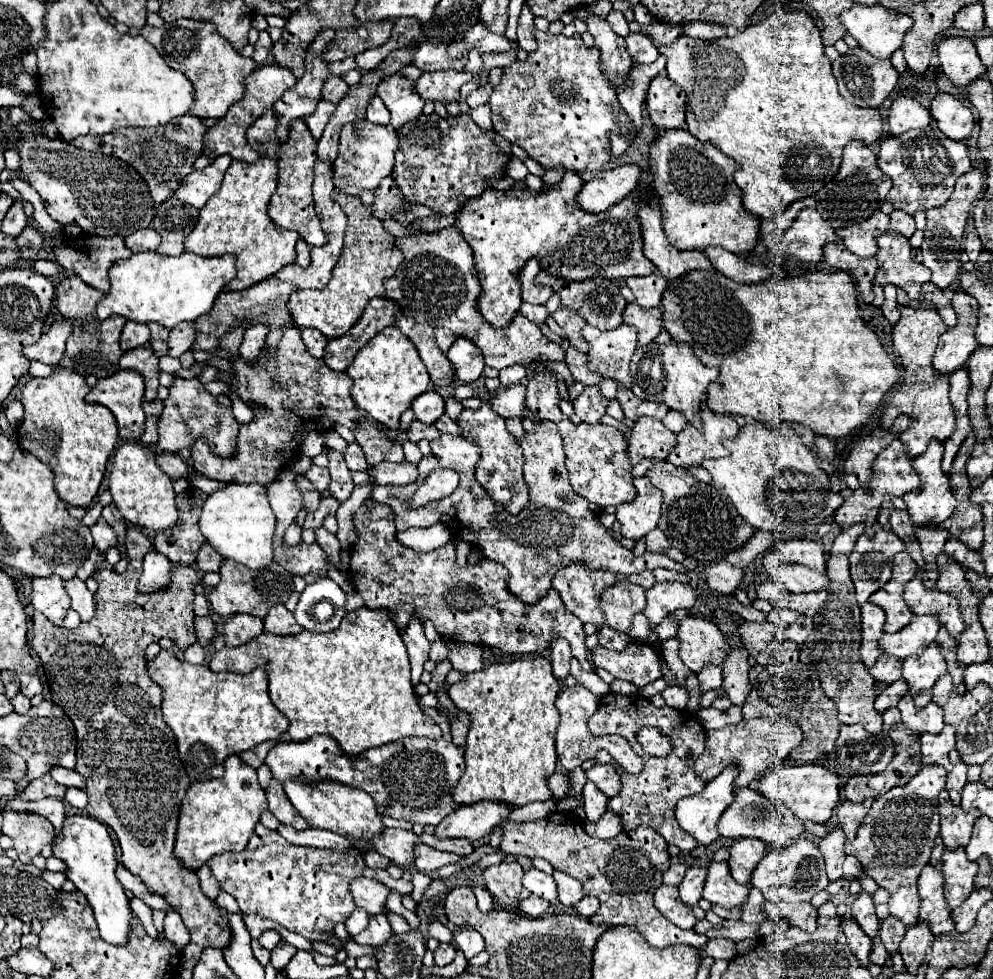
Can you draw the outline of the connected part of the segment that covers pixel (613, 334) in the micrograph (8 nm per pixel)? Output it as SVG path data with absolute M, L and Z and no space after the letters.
M587 324L583 328L583 338L589 340L589 360L591 368L601 376L613 378L615 382L631 388L629 362L637 348L637 328L629 324L621 324L615 330L601 332Z

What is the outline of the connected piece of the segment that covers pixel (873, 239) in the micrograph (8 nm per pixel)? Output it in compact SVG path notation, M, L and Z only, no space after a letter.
M855 224L849 228L839 228L837 236L845 246L857 256L875 256L877 254L877 232L865 224Z

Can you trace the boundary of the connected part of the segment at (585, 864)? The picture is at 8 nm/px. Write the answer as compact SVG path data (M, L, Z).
M553 812L543 820L535 822L503 822L501 852L527 858L545 858L553 864L555 870L565 872L581 882L587 896L595 896L601 902L601 918L591 918L597 926L635 926L651 946L667 948L675 944L705 946L707 936L697 934L695 930L681 930L669 922L653 906L653 892L663 884L663 872L669 868L669 852L665 838L655 832L655 828L639 826L629 832L621 832L613 840L597 840L589 836L583 828L583 822L573 812Z

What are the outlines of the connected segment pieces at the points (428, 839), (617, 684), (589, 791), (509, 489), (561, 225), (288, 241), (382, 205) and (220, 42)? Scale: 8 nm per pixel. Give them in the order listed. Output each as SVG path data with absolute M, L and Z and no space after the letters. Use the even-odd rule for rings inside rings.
M421 834L421 842L425 842L427 846L433 846L437 850L447 850L447 852L455 852L461 856L467 856L469 852L473 852L473 844L465 838L449 838L449 840L441 840L437 836L431 834Z
M613 680L610 684L610 690L616 694L623 694L627 696L635 695L637 693L637 687L631 682L625 680Z
M587 780L587 784L583 786L583 804L585 804L585 814L587 814L589 822L597 822L605 814L607 802L609 802L609 798L601 796L601 792L597 792L597 788L593 788L593 782Z
M483 400L483 406L477 410L463 410L461 416L457 418L457 422L463 428L463 436L477 440L479 448L481 448L481 460L475 468L475 476L481 482L481 486L489 492L489 496L493 496L493 500L505 504L505 508L511 514L517 514L525 504L527 504L527 484L523 480L523 452L519 446L519 440L511 436L511 432L505 428L505 418L497 416L497 412L493 412L491 404L487 400Z
M565 172L559 184L543 186L539 192L533 192L531 188L521 190L497 190L487 188L479 198L469 200L459 210L459 222L455 224L461 232L461 236L473 248L475 254L475 268L479 274L479 282L483 286L483 294L479 298L479 310L487 322L491 322L497 328L503 328L511 322L515 312L519 310L519 296L521 296L521 284L517 282L517 272L525 266L529 258L539 258L543 268L551 268L553 276L561 276L565 280L585 280L585 278L631 278L631 276L649 276L653 272L653 262L645 258L643 254L643 232L639 226L639 204L649 202L653 198L651 190L643 194L641 190L633 192L633 196L627 196L627 200L621 200L613 204L607 212L591 214L583 208L577 208L577 192L581 192L581 176L575 172Z
M259 158L255 164L241 164L241 160L233 160L231 166L225 172L221 190L201 208L199 220L197 220L193 232L185 240L185 250L193 252L193 254L221 256L225 252L227 254L231 252L231 254L237 256L237 276L225 286L225 290L243 290L243 288L249 288L249 284L257 284L257 282L265 280L267 276L275 274L281 266L293 264L295 258L297 258L295 256L295 242L299 238L297 232L277 228L269 220L269 214L267 214L269 198L273 196L273 192L277 188L277 174L279 174L279 168L277 168L275 160L269 160L269 158Z
M387 176L385 180L381 180L379 188L375 190L373 214L381 216L381 220L393 220L393 214L397 208L409 212L413 204L409 204L409 200L401 196L401 190L397 188L397 182L393 180L393 176Z
M181 18L163 24L161 28L143 26L141 36L157 48L161 58L171 68L183 72L193 82L193 86L197 88L197 100L191 106L191 114L199 118L223 118L229 106L245 96L245 78L257 68L253 58L245 58L237 50L233 50L231 44L223 36L219 36L215 24L209 24L205 20Z

